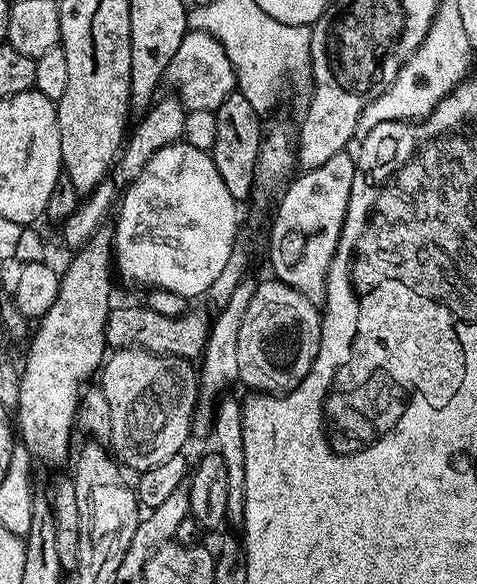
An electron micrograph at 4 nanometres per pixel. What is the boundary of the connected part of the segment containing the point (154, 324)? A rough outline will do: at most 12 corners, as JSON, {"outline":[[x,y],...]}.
{"outline":[[113,307],[109,349],[145,348],[195,361],[210,316]]}

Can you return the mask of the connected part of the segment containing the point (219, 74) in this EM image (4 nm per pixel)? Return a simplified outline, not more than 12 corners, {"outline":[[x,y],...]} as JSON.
{"outline":[[189,30],[164,75],[188,112],[237,91],[209,32]]}

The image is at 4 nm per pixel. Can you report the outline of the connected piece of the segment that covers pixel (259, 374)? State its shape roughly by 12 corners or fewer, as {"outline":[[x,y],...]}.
{"outline":[[275,278],[238,333],[238,380],[291,392],[310,374],[322,312]]}

